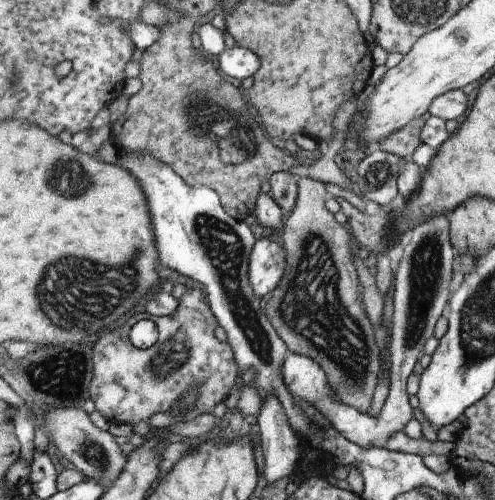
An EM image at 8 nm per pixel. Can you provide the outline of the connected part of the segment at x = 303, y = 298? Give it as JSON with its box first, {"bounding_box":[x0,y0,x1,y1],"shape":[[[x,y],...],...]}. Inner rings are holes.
{"bounding_box":[263,178,381,414],"shape":[[[302,178],[297,186],[297,201],[293,210],[287,214],[282,226],[284,230],[284,236],[280,235],[280,242],[287,252],[287,267],[285,275],[280,279],[280,282],[276,285],[270,296],[270,300],[266,302],[263,307],[264,314],[268,317],[268,320],[272,323],[272,326],[276,329],[278,336],[286,343],[288,352],[296,353],[305,357],[310,357],[314,362],[317,362],[326,373],[327,381],[330,387],[334,388],[336,396],[342,400],[346,405],[354,407],[358,412],[362,414],[369,414],[370,406],[372,406],[372,396],[374,396],[374,390],[376,390],[376,384],[378,384],[378,374],[381,368],[381,358],[379,354],[379,348],[375,339],[375,330],[368,314],[362,305],[362,287],[360,281],[358,281],[358,275],[356,273],[356,267],[352,261],[350,255],[351,244],[350,235],[346,233],[346,230],[341,224],[336,222],[334,214],[328,212],[324,206],[324,202],[328,199],[328,194],[325,189],[325,184],[322,181],[315,181],[310,178]]]}

